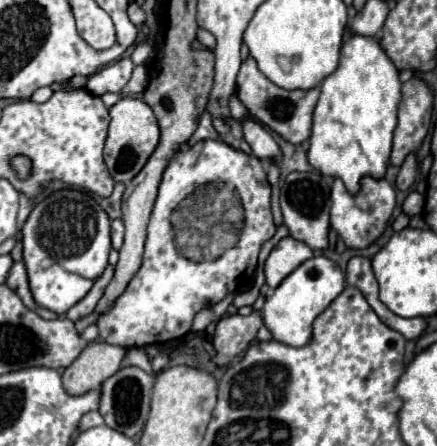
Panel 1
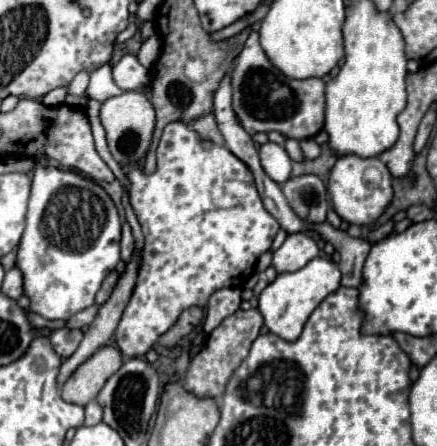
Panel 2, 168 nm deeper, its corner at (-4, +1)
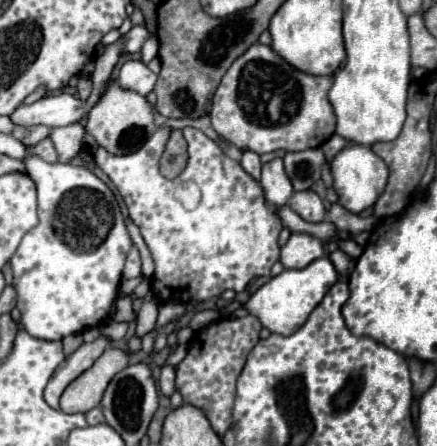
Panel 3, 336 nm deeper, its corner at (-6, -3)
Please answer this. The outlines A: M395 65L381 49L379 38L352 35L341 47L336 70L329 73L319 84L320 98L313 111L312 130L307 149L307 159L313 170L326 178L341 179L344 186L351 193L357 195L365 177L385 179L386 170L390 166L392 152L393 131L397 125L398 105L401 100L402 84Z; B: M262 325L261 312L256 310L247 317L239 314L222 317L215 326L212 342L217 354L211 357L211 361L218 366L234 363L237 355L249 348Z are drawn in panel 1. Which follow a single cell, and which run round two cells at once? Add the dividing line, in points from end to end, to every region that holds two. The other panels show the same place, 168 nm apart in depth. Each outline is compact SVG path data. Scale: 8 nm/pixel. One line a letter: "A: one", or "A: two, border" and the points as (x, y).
A: one
B: one

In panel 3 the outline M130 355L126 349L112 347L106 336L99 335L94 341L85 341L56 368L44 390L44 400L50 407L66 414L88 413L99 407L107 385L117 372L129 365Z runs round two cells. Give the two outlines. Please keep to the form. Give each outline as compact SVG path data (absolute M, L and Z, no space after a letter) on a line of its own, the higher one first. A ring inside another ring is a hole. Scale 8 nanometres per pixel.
M106 336L96 338L94 341L85 341L75 352L70 354L50 377L44 390L44 400L54 409L59 409L59 400L70 382L76 380L82 372L92 367L100 358L104 350L111 346L111 340Z
M112 346L107 347L100 358L92 364L92 367L82 372L76 380L68 384L66 390L64 390L64 393L60 397L59 409L62 410L62 412L66 412L66 414L85 414L88 413L89 410L92 410L92 408L99 407L107 385L110 384L110 380L114 378L117 372L122 371L122 369L129 365L130 355L126 349L122 350Z

